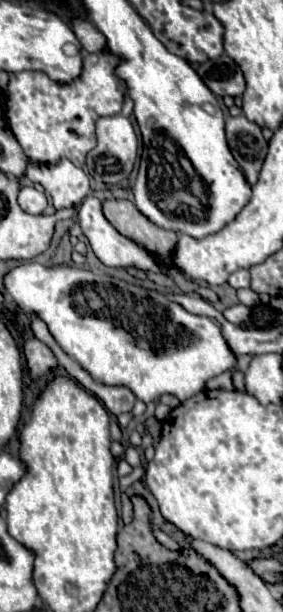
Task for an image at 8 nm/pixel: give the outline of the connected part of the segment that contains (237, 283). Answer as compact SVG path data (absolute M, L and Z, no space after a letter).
M237 270L229 276L229 286L233 288L249 288L249 272L247 270Z

